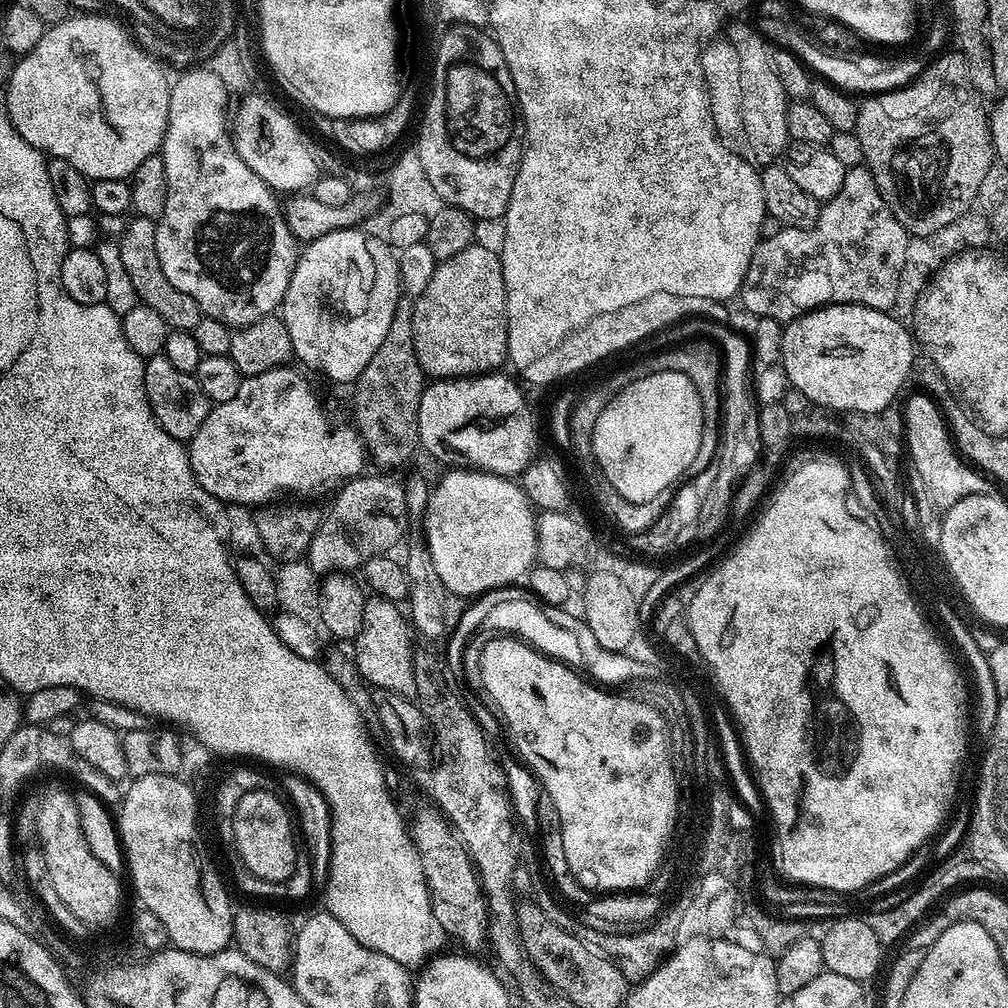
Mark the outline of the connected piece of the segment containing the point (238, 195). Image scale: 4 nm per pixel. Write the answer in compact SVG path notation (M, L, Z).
M196 66L191 70L181 71L179 75L180 77L177 80L173 79L170 84L168 125L166 126L166 134L162 145L162 155L166 162L168 193L166 194L166 210L161 214L160 219L156 221L158 262L162 262L162 270L166 274L166 278L170 278L171 284L178 290L182 290L182 294L190 294L190 298L194 298L194 302L198 302L203 315L239 330L248 324L253 324L256 320L261 320L263 316L273 315L283 305L284 295L290 286L290 278L296 269L298 242L292 237L292 231L284 217L284 209L277 193L273 192L266 182L262 182L262 178L258 178L258 174L254 174L254 170L250 170L250 166L246 166L246 162L242 162L236 144L232 141L230 108L228 112L230 88L224 84L218 73L208 66Z

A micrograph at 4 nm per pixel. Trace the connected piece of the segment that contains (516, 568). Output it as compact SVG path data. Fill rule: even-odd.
M448 470L431 489L428 510L424 516L424 533L427 536L430 555L444 587L452 596L475 598L491 593L491 588L523 581L536 559L536 519L524 491L515 479L495 476L479 470Z

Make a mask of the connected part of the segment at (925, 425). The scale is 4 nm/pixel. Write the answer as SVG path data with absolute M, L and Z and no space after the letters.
M912 396L902 407L902 421L907 459L912 468L921 472L936 503L954 506L954 502L962 502L962 498L993 495L993 481L956 451L939 403L935 404L928 396Z

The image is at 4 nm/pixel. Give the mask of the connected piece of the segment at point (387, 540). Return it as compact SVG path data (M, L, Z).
M388 474L368 475L349 479L341 487L345 488L333 498L328 512L326 508L323 513L306 553L307 564L315 573L351 573L359 569L365 560L391 553L391 548L405 539L408 516L403 483L391 480Z

